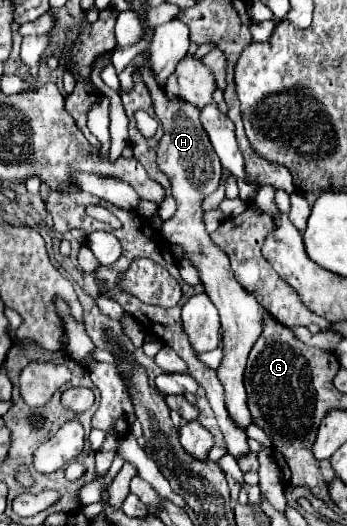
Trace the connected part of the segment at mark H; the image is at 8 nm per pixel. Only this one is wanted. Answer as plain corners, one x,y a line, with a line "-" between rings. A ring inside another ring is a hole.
145,62
145,66
137,68
137,72
141,72
143,80
147,82
151,98
153,98
155,114
159,116
159,120
163,124
163,138
157,148
157,164
169,176
171,192
177,202
177,212
171,220
163,222
161,234
171,244
181,244
185,248
185,258
191,260
199,268
201,282
205,286
205,294
211,298
211,302
219,310
221,330
223,330
223,334
221,334
223,336
223,358
217,368
217,378
225,386
225,408
229,410
229,418
233,418
233,422
237,422
237,426
241,426
245,430
251,424
251,414
247,408
243,370
245,370
245,362
251,352
251,346
255,344
255,340
259,338
259,334
263,330
261,318
263,318
263,314
267,314
267,310
261,308
261,304
257,304
257,300
245,288
241,288
241,284
233,276
227,254
223,250
219,250
211,242
209,234
205,232
201,202
205,196
209,196
211,192
215,192
219,188
219,182
223,176
223,166
221,166
217,154
213,154
213,146
199,122
199,110
195,106
189,106
183,100
169,100
165,96
165,90
161,90
157,86
147,62

